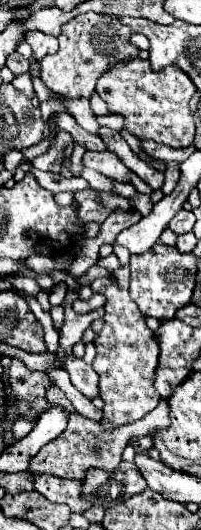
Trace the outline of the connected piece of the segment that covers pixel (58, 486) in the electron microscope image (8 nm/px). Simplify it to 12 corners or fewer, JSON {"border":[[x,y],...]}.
{"border":[[32,475],[34,489],[74,513],[92,507],[80,499],[80,481]]}

